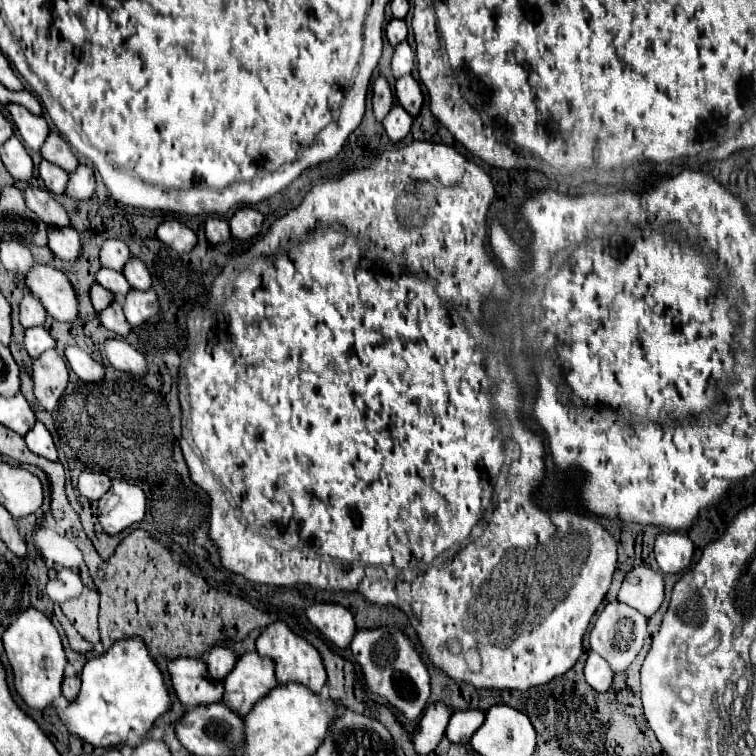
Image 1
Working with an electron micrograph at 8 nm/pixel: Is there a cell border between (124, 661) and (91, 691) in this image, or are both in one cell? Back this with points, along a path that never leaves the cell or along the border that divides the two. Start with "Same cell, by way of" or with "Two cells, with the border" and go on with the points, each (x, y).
Same cell, by way of (112, 683)

